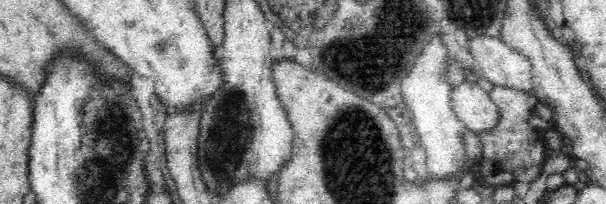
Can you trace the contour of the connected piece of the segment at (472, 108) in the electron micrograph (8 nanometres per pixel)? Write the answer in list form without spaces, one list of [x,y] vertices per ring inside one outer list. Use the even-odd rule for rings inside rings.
[[[463,81],[453,88],[452,110],[454,114],[467,126],[470,132],[476,135],[494,130],[501,121],[501,114],[498,107],[491,101],[489,93],[483,90],[476,82]]]

